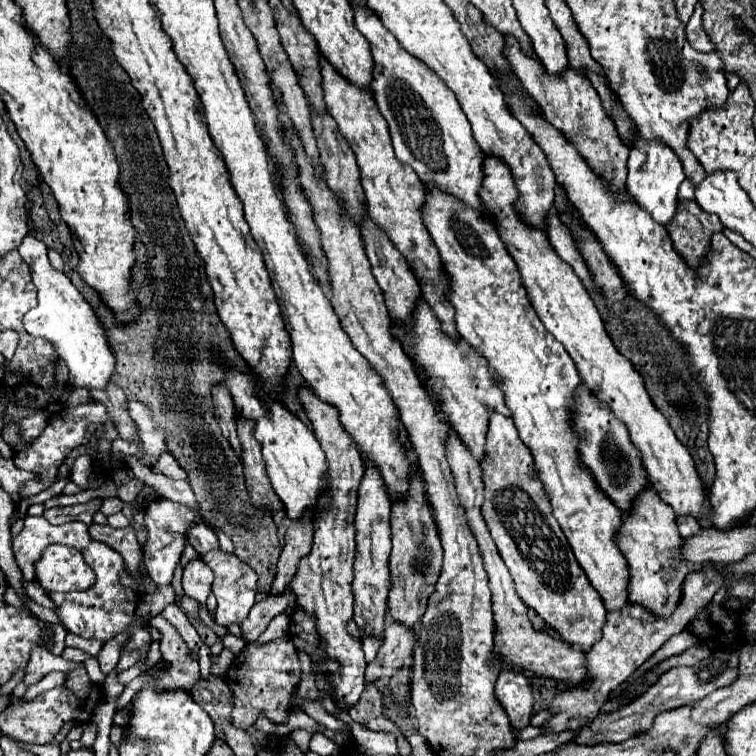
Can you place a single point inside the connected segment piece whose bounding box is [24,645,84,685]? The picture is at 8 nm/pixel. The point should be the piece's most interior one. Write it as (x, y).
(41, 662)

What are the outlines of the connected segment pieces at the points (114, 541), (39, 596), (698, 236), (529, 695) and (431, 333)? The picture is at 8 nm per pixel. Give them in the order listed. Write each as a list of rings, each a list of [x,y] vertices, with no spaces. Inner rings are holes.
[[[92,523],[88,527],[88,531],[90,531],[90,537],[92,539],[96,539],[100,543],[106,543],[112,549],[116,549],[124,557],[126,567],[130,569],[130,573],[136,577],[138,563],[140,563],[140,557],[142,557],[142,549],[140,549],[140,545],[136,541],[136,535],[134,535],[134,529],[132,527],[112,529],[110,525]]]
[[[24,581],[24,589],[26,589],[26,593],[28,593],[38,605],[42,605],[42,607],[52,607],[50,601],[46,599],[46,595],[44,595],[36,585],[38,585],[38,583],[28,583],[28,581]]]
[[[680,201],[678,217],[674,217],[668,233],[678,255],[692,267],[698,269],[710,253],[710,241],[714,233],[720,233],[724,225],[716,215],[706,213],[696,201]]]
[[[502,671],[496,681],[496,697],[504,705],[510,725],[514,729],[522,729],[530,723],[532,705],[534,705],[534,689],[526,675]]]
[[[420,299],[416,305],[412,331],[406,333],[398,325],[392,325],[392,333],[394,337],[400,339],[408,355],[412,355],[416,369],[426,375],[428,387],[432,387],[432,391],[438,393],[442,401],[442,409],[446,417],[454,423],[462,441],[472,449],[474,457],[482,461],[484,439],[488,431],[488,411],[512,415],[510,409],[506,409],[504,405],[502,389],[496,387],[496,381],[488,371],[488,361],[480,353],[476,353],[466,341],[454,341],[448,335],[444,335],[438,319],[430,311],[430,307],[424,303],[424,299]]]

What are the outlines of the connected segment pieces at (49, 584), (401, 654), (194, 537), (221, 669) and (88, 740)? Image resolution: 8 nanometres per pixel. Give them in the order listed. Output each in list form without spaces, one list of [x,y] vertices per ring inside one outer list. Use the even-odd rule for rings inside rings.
[[[52,545],[36,565],[38,583],[44,591],[84,591],[94,585],[94,573],[82,559],[82,553],[64,545]]]
[[[392,621],[384,631],[384,643],[378,651],[378,657],[374,663],[368,663],[366,669],[366,683],[378,681],[382,677],[392,677],[402,665],[404,659],[412,653],[416,645],[416,633],[414,629],[406,629],[408,625],[402,625],[398,621]]]
[[[194,521],[188,527],[188,541],[198,551],[198,555],[202,555],[202,553],[218,547],[218,539],[216,539],[214,531],[210,527],[206,527],[204,521]]]
[[[224,649],[220,653],[220,657],[212,657],[212,673],[214,675],[224,675],[228,671],[228,667],[232,665],[232,661],[234,661],[234,655],[228,649]]]
[[[85,723],[83,724],[83,734],[80,739],[80,742],[83,746],[91,746],[97,736],[97,726],[94,723]]]

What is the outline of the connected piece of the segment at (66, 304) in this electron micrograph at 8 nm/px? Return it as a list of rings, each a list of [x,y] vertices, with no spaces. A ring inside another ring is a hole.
[[[28,233],[18,247],[18,253],[22,255],[22,259],[30,265],[32,281],[38,289],[38,305],[24,315],[24,329],[34,337],[44,337],[52,343],[58,357],[70,369],[72,387],[106,389],[114,373],[114,357],[108,349],[106,335],[92,307],[82,297],[82,293],[72,285],[72,281],[64,273],[52,269],[52,265],[48,263],[46,251],[48,251],[46,245],[38,241],[32,233]]]

